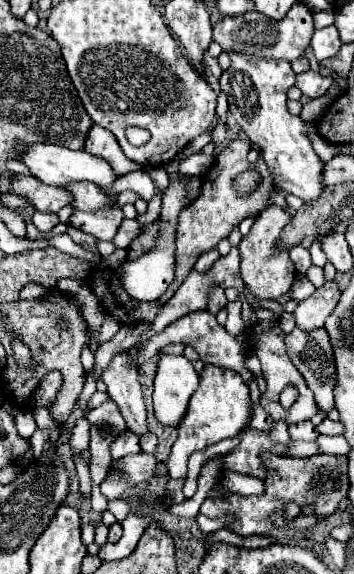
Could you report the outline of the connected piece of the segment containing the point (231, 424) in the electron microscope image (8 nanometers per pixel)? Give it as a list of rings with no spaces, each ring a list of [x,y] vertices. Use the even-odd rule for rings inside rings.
[[[204,366],[200,374],[200,386],[192,394],[188,410],[182,422],[178,424],[178,440],[174,442],[166,462],[168,476],[172,480],[186,478],[186,460],[192,452],[216,444],[224,438],[234,438],[238,432],[242,432],[248,426],[250,420],[252,420],[252,400],[250,400],[250,390],[244,384],[242,376],[228,368]]]

